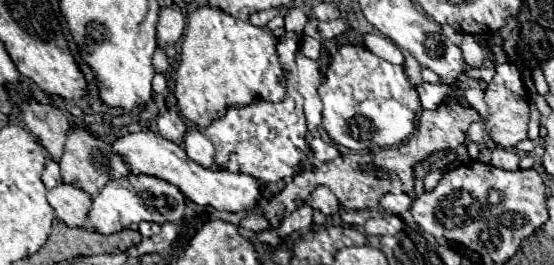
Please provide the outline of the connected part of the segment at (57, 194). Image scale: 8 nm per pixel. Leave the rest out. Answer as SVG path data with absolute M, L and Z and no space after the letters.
M60 183L48 191L48 203L56 211L56 217L68 227L82 227L86 223L92 197L70 183Z

